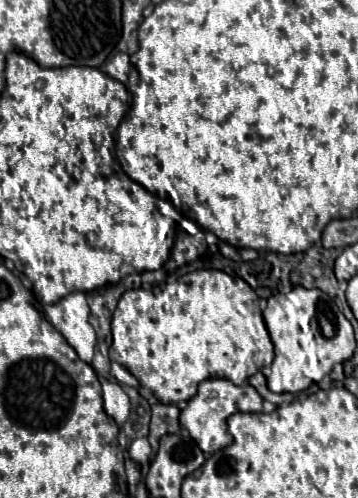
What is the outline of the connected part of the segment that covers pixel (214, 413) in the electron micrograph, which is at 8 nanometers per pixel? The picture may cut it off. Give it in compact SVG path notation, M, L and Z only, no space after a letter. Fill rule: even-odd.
M207 379L199 385L199 391L193 399L187 401L187 407L181 411L181 427L189 431L189 435L197 441L201 451L215 453L217 449L227 447L233 437L227 431L227 417L237 411L249 411L249 413L263 412L263 399L257 395L257 389L249 383L235 385L229 379Z

